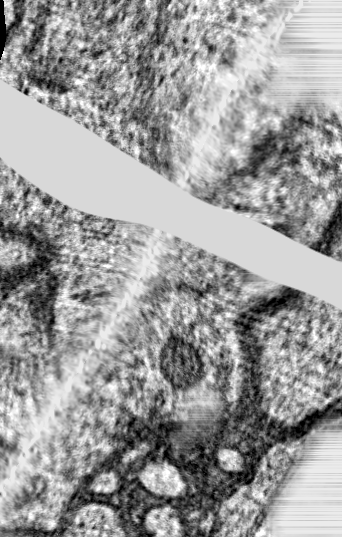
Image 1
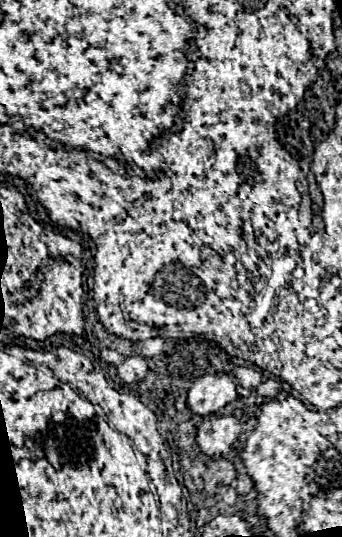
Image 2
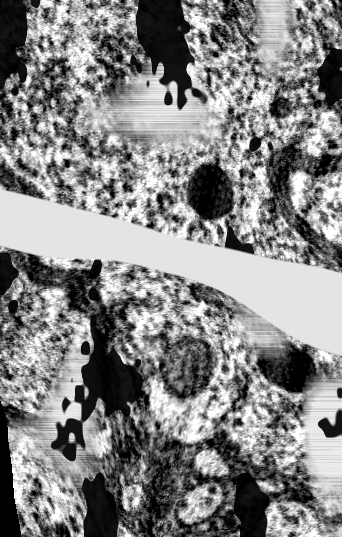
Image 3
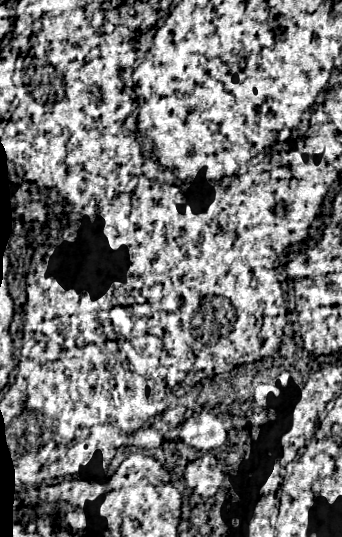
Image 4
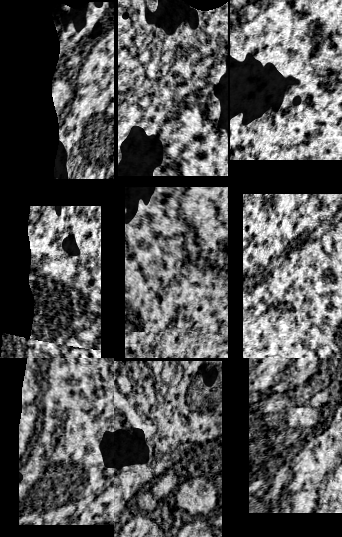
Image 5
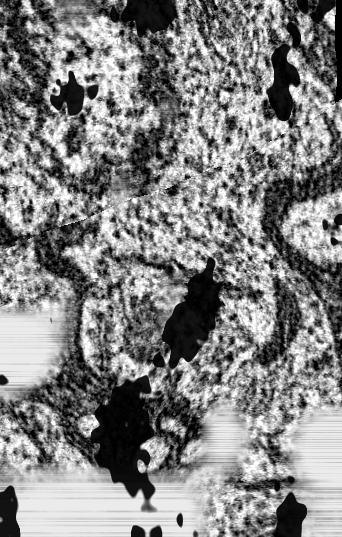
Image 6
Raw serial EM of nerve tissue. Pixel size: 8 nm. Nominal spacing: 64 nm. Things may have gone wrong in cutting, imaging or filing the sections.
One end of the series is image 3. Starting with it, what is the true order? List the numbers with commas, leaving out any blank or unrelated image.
3, 6, 1, 4, 5, 2

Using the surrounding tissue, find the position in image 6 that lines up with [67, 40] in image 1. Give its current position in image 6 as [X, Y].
[255, 71]

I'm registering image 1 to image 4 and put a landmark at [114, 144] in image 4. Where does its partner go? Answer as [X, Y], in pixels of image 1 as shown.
[118, 132]

